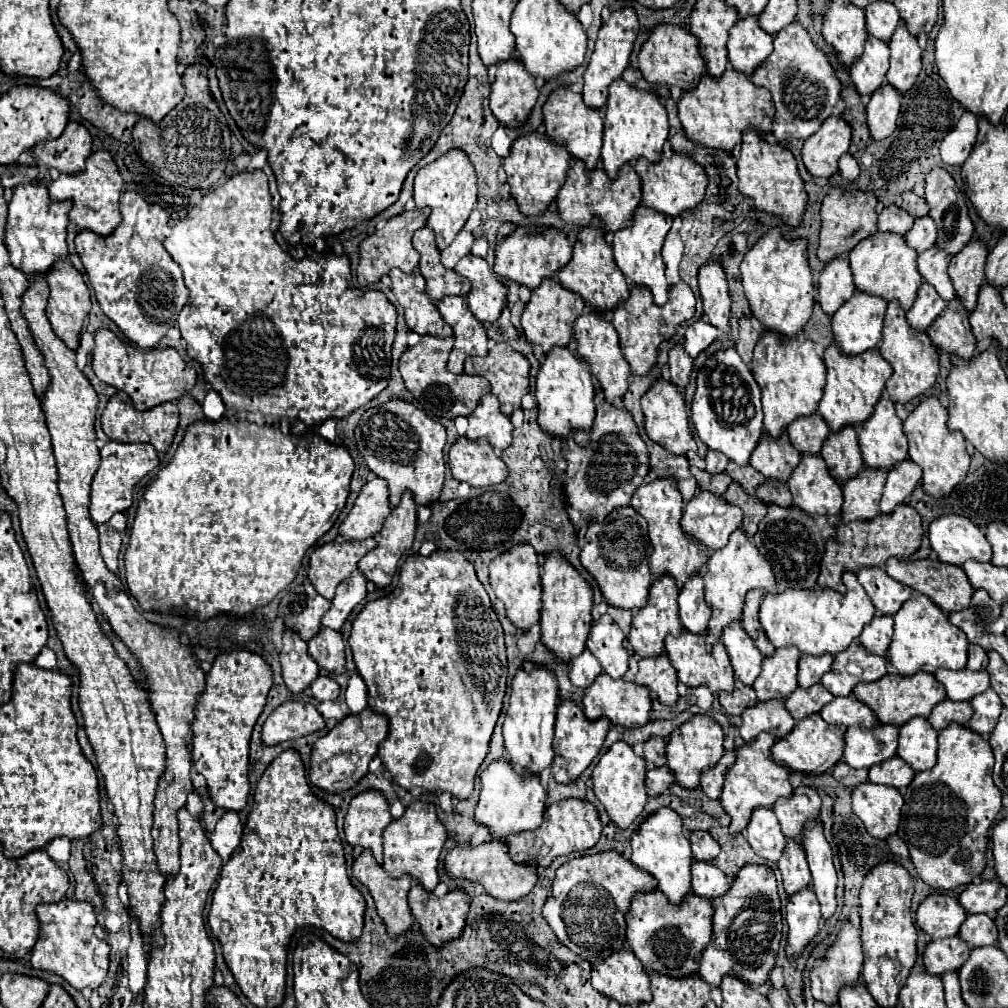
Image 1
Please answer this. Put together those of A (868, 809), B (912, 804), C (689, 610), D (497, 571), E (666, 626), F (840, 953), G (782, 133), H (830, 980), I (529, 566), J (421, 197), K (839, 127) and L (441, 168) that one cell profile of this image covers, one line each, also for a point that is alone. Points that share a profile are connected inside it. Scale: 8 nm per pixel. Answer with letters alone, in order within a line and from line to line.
A
B
C
D I
E
F H
G
J L
K

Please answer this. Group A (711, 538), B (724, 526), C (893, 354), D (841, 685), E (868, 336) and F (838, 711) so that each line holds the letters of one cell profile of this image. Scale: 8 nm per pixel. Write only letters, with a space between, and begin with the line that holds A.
A B
C
D
E
F

